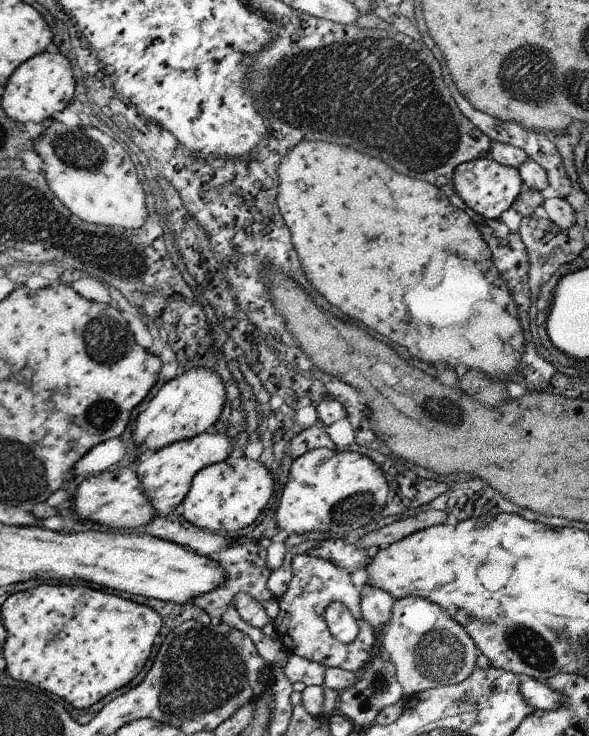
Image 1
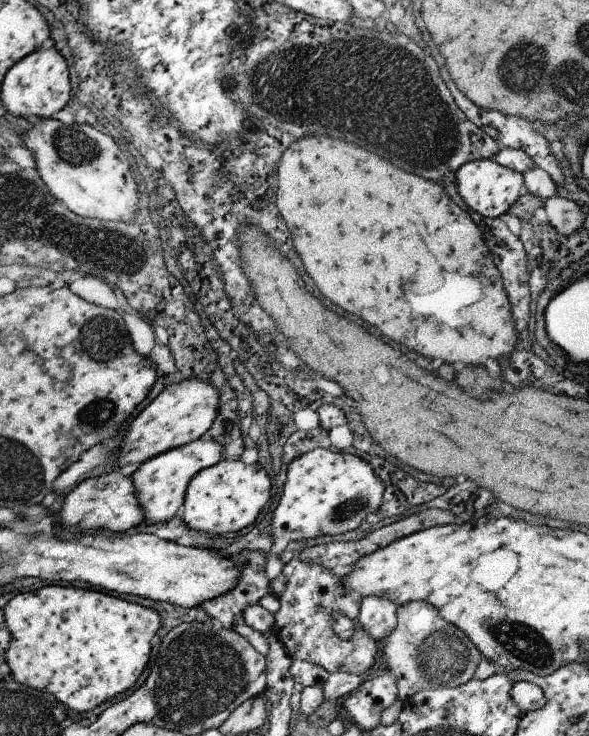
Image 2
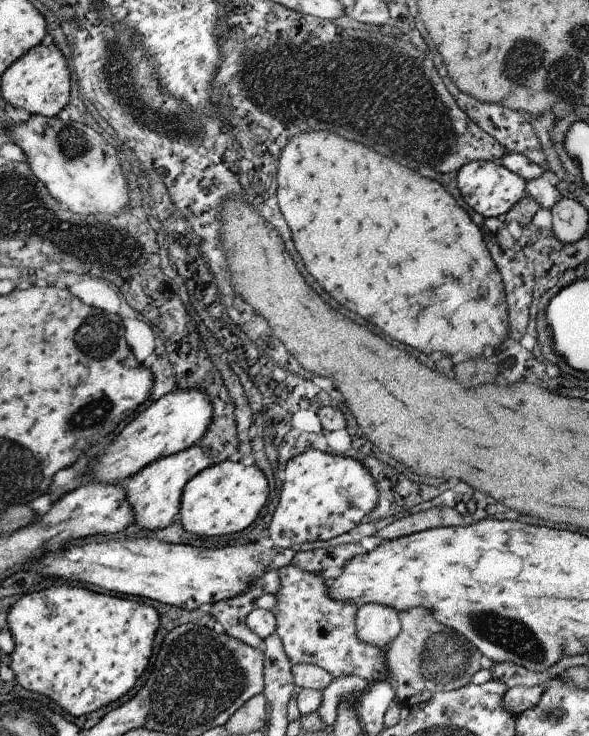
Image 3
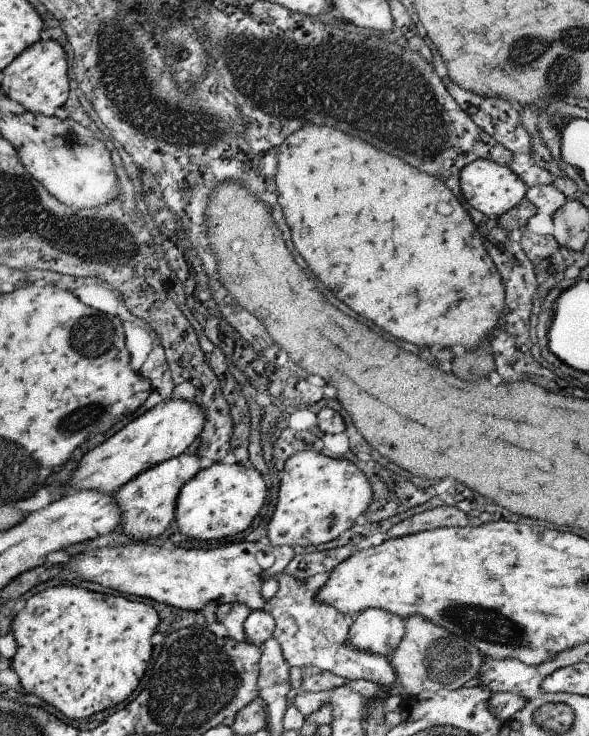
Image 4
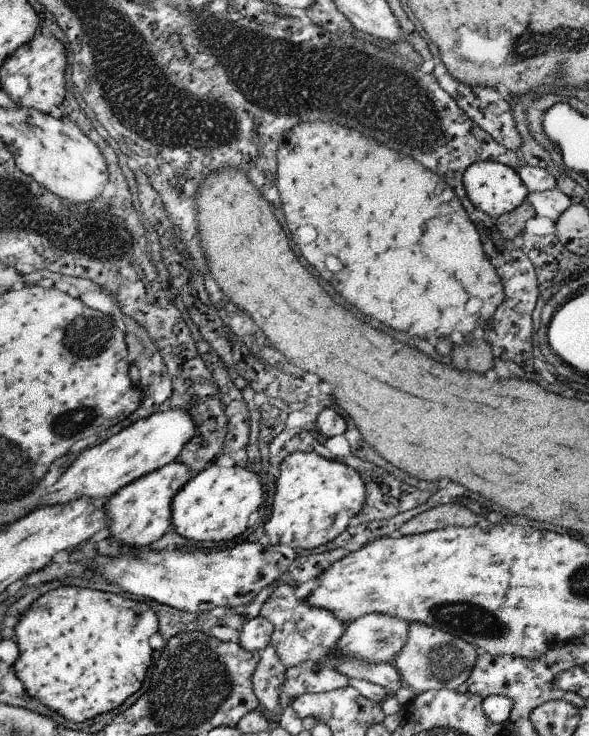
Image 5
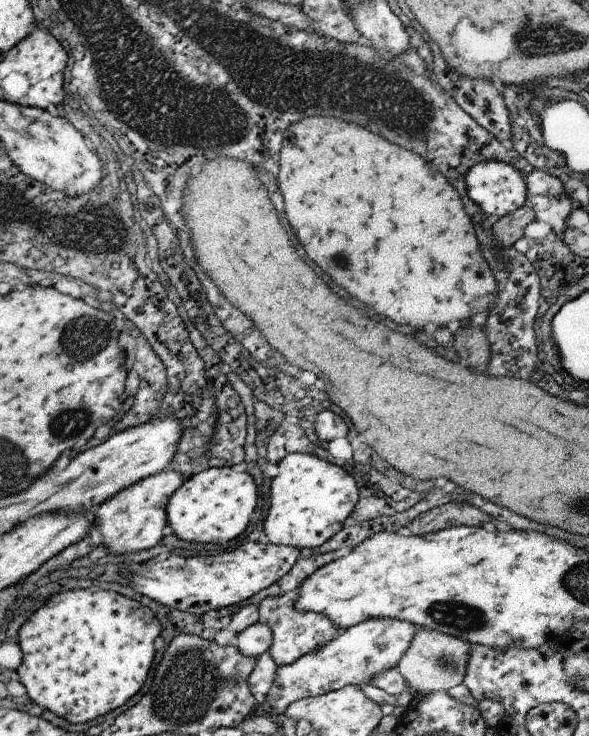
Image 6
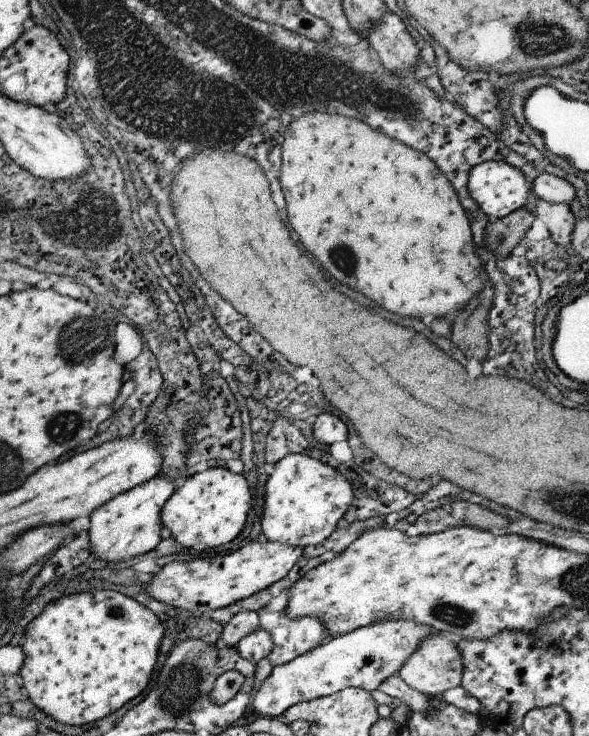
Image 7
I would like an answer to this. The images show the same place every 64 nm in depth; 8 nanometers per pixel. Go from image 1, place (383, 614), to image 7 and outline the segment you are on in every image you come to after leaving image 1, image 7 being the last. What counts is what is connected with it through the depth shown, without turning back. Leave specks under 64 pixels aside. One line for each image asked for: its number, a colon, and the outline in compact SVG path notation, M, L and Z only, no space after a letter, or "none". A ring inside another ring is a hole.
2: M375 596L361 598L355 624L361 624L363 634L375 642L389 638L389 634L397 628L397 604Z
3: M365 604L355 612L355 638L361 644L369 644L381 650L385 646L391 646L401 634L401 616L393 608Z
4: M365 610L357 616L353 616L353 624L349 626L349 634L347 634L351 648L357 648L367 654L383 656L383 658L389 658L389 654L393 654L397 650L397 646L401 644L403 638L405 638L403 618L399 618L391 612L385 612L385 610Z
5: M367 614L357 622L345 626L345 632L337 640L335 656L337 660L349 660L361 664L391 664L397 658L397 654L405 648L407 638L409 638L409 622L385 614Z
6: M389 618L367 620L349 630L341 630L331 642L327 642L317 652L309 652L291 662L289 666L279 666L271 688L267 690L265 702L259 704L259 712L279 720L293 702L325 696L345 686L369 686L373 678L377 678L377 674L393 670L401 662L415 634L415 624Z
7: M397 620L371 624L345 636L329 638L303 656L297 656L283 666L275 666L263 686L259 686L257 696L253 698L253 714L261 718L283 718L285 710L301 702L327 698L345 688L377 692L387 678L393 678L401 672L401 668L417 652L421 642L425 642L433 634L437 632L429 626Z

